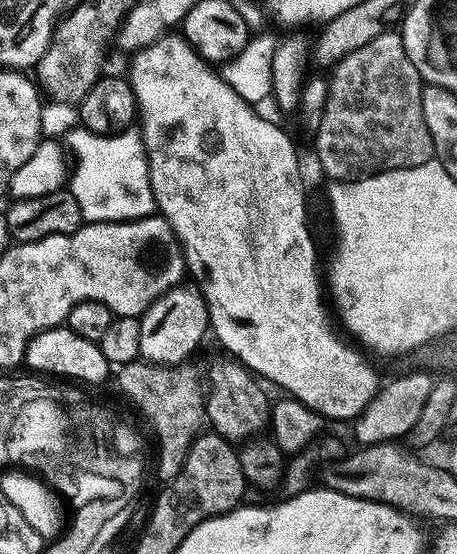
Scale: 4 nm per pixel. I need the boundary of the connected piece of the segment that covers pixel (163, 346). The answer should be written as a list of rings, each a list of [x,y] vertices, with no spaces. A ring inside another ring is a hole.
[[[177,286],[159,296],[139,317],[142,330],[140,360],[153,366],[180,366],[210,332],[208,307],[195,286]]]

